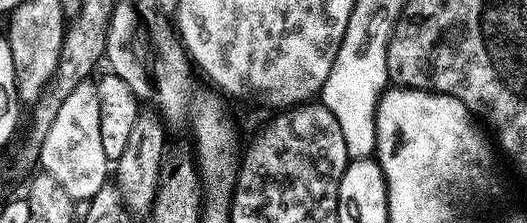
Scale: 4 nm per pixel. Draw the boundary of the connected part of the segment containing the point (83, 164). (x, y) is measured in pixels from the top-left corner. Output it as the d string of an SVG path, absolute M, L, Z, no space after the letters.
M91 80L78 83L78 87L74 87L74 91L70 91L66 103L62 103L58 115L54 115L54 123L50 123L50 131L40 148L38 165L43 172L58 179L66 193L76 203L80 203L80 201L88 203L106 185L110 177L110 162L106 159L106 151L102 151L102 134L98 128L98 89Z

